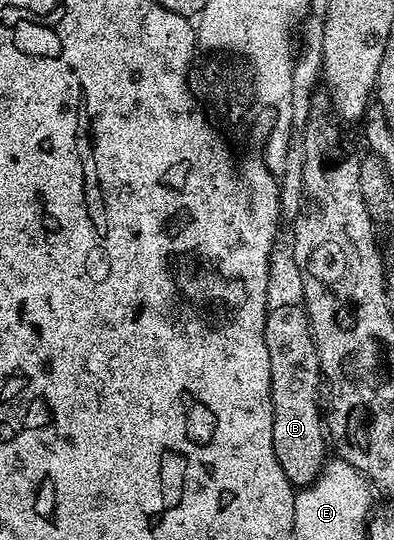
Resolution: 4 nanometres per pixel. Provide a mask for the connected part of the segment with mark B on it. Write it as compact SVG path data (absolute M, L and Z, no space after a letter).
M279 302L268 311L265 346L269 346L269 374L273 402L273 450L285 478L292 486L314 482L329 460L324 415L321 413L321 375L317 347L306 308L295 302Z

